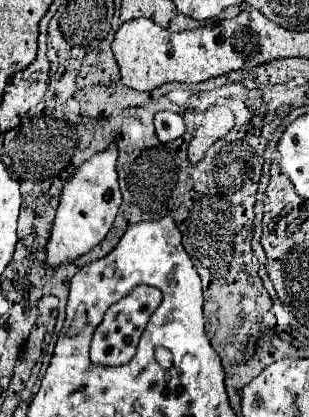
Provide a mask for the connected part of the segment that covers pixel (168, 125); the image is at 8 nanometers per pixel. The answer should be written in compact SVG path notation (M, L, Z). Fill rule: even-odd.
M164 110L164 112L156 112L154 118L158 118L158 120L154 120L154 126L156 126L156 136L162 144L172 142L186 132L186 124L184 124L184 118L180 114Z

